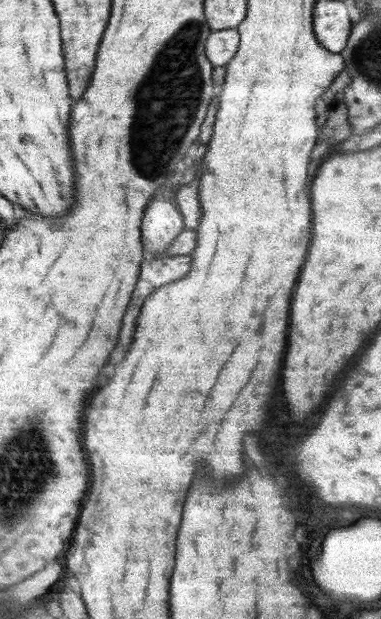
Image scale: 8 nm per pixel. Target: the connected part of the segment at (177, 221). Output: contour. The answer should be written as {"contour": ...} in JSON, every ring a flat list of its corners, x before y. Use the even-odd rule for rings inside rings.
{"contour":[[155,197,145,207,142,215,141,240,144,243,145,253,148,259,156,258,154,254,163,252,173,243,173,240,181,234,185,225,182,216,176,212,176,208,168,202,162,202]]}

